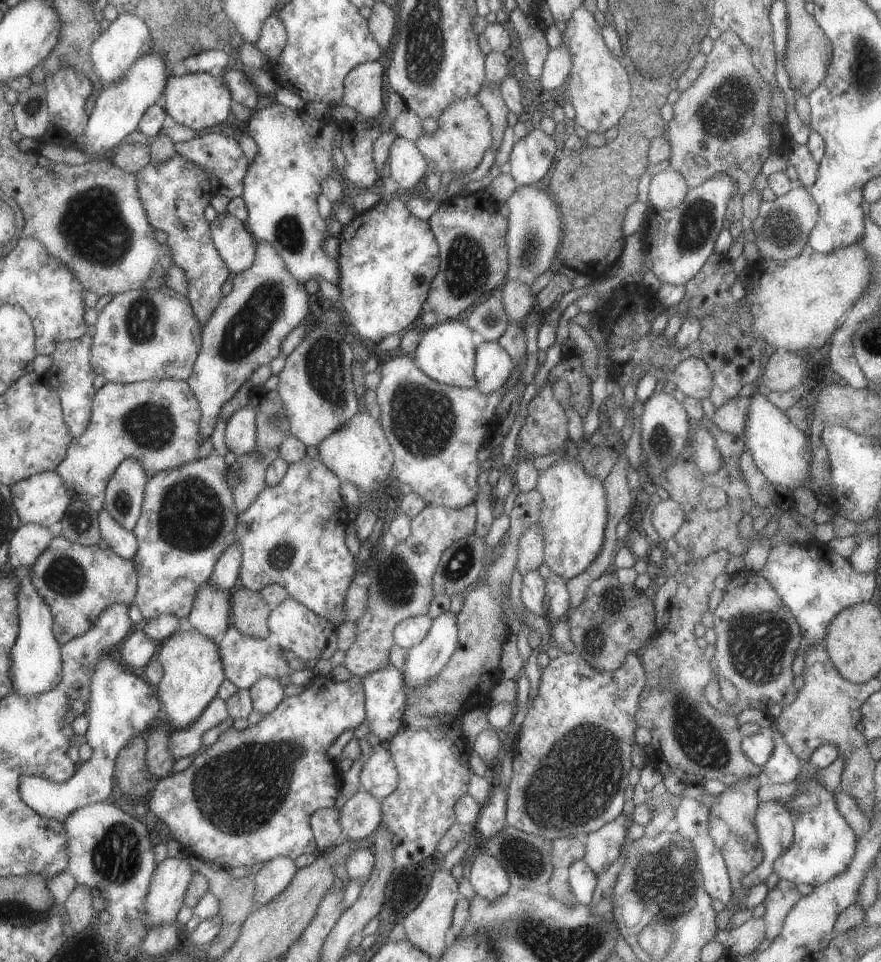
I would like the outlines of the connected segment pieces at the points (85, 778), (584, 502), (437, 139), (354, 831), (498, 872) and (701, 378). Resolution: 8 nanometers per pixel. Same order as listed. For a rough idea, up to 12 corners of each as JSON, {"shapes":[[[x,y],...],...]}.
{"shapes":[[[115,656],[86,704],[92,757],[65,783],[23,776],[24,801],[64,825],[115,792],[115,759],[161,710]],[[569,455],[538,472],[543,560],[563,580],[599,552],[606,494]],[[476,96],[455,99],[414,140],[429,169],[470,173],[492,144]],[[359,789],[338,810],[341,841],[365,840],[380,800]],[[479,853],[469,882],[481,898],[506,894],[510,882],[494,856]],[[687,357],[671,370],[685,397],[710,395],[712,374],[701,358]]]}

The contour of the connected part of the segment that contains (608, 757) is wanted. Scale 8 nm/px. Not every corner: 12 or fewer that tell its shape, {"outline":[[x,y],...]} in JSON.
{"outline":[[560,653],[520,724],[504,826],[620,815],[639,654]]}

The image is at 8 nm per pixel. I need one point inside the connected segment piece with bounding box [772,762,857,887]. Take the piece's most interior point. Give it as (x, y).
(823, 844)

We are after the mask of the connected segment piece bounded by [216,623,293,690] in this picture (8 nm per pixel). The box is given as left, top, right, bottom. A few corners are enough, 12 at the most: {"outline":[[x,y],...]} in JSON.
{"outline":[[231,623],[216,640],[224,678],[247,689],[261,677],[291,683],[273,640]]}

